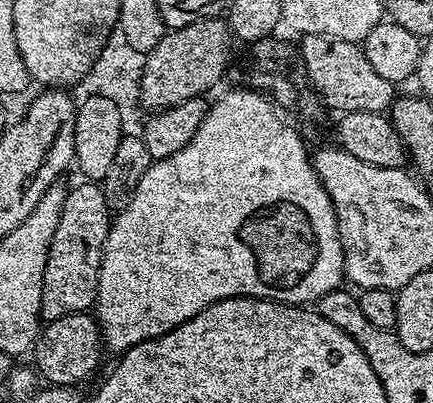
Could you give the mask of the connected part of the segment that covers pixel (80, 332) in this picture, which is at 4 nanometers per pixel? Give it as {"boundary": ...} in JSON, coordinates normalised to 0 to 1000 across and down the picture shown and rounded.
{"boundary":[[[178,772],[171,782],[113,794],[90,819],[88,846],[74,864],[76,881],[76,908],[95,938],[97,931],[106,938],[109,953],[139,960],[180,955],[187,940],[203,938],[224,916],[226,898],[240,883],[236,826],[226,819],[224,789],[215,779]]]}

